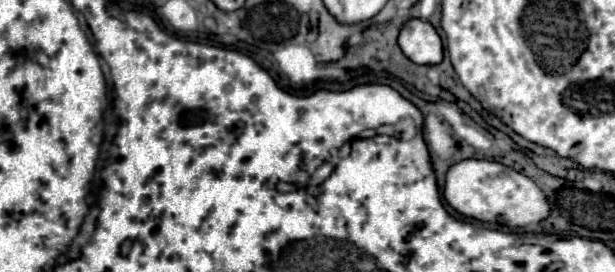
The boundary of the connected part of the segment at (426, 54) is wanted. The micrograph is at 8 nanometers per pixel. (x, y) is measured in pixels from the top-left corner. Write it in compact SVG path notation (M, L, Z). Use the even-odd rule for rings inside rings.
M410 18L404 22L398 46L416 64L440 64L442 62L442 42L438 32L430 22L420 18Z

